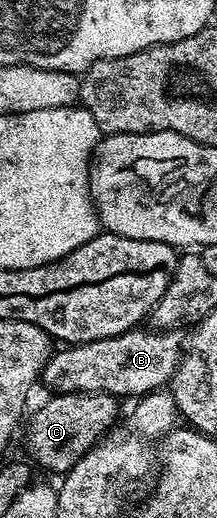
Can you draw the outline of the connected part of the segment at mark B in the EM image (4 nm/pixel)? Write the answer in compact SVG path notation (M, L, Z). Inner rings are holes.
M136 328L127 330L121 336L113 336L105 340L67 344L56 349L47 359L41 371L41 382L51 389L52 395L57 394L113 394L124 396L128 394L131 400L138 399L144 394L150 394L160 388L166 387L175 375L179 366L179 359L185 349L184 339L179 339L180 331L160 330L158 328Z

